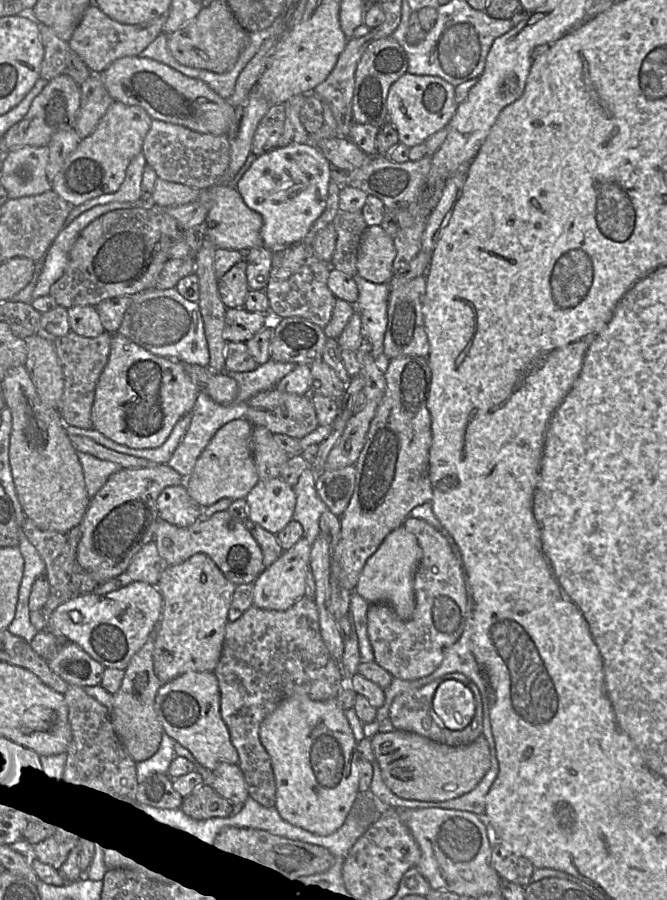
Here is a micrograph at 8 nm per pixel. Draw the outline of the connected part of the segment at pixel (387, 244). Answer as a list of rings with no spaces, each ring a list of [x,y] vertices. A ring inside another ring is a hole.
[[[380,225],[367,226],[357,251],[357,274],[372,283],[389,284],[396,253],[394,238]]]

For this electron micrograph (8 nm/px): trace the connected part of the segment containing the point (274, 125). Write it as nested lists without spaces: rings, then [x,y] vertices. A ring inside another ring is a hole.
[[[284,104],[271,105],[262,118],[252,142],[252,153],[259,156],[277,147],[284,131],[286,110]]]

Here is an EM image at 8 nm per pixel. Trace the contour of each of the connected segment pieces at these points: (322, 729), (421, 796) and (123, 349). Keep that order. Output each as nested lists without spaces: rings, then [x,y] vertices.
[[[297,695],[279,703],[260,726],[260,741],[270,756],[275,776],[277,811],[286,822],[319,836],[337,831],[359,796],[358,741],[344,711],[336,698],[315,701]]]
[[[378,731],[370,738],[382,779],[396,796],[425,802],[442,802],[470,792],[490,768],[490,749],[484,736],[465,746],[447,746],[413,732]]]
[[[113,333],[108,361],[95,389],[93,428],[129,448],[157,448],[178,420],[191,412],[199,392],[180,361],[155,355],[122,334]]]

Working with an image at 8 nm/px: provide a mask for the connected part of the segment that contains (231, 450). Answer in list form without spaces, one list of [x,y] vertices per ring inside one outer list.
[[[245,419],[231,420],[218,429],[198,457],[185,480],[185,487],[189,496],[202,508],[223,498],[245,499],[259,481],[251,449],[252,430],[253,425]]]

